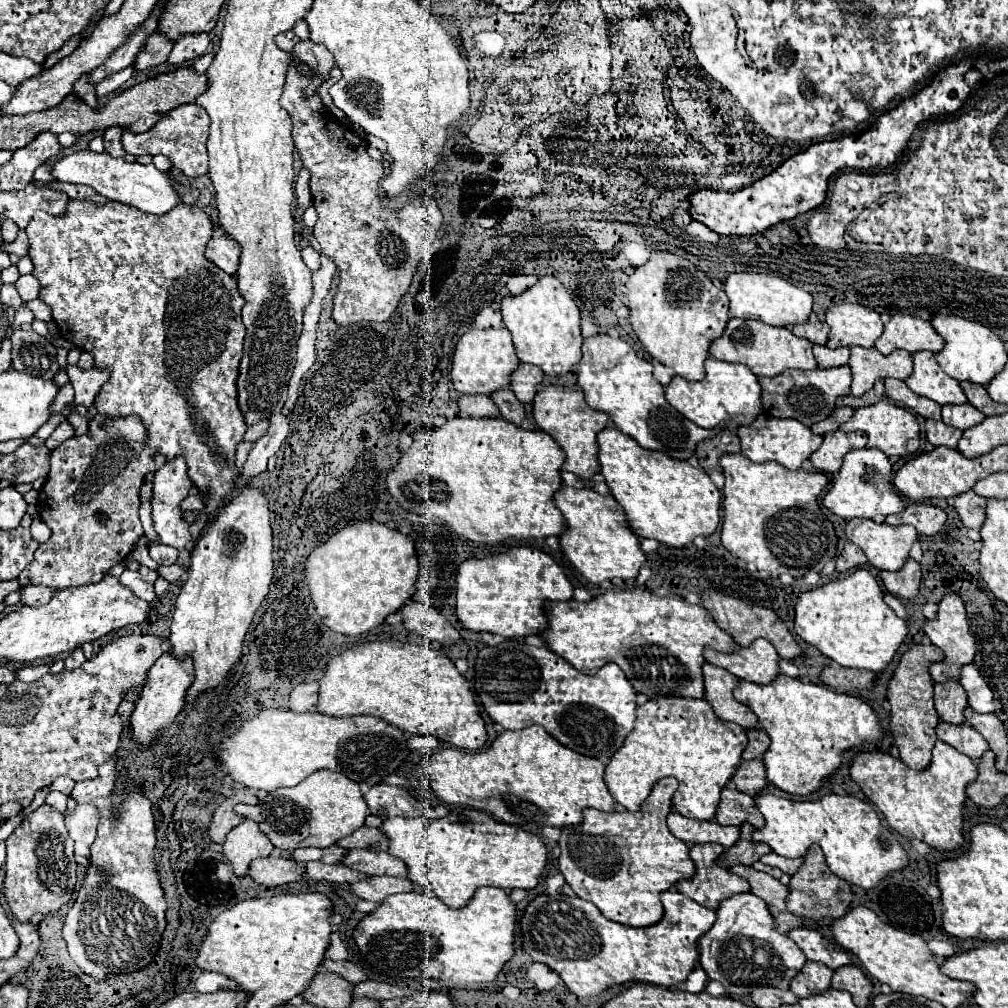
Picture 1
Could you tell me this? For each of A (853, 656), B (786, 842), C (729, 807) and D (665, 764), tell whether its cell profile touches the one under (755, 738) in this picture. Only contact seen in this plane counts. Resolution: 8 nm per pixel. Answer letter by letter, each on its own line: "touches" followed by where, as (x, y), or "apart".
A: apart
B: apart
C: apart
D: touches (746, 744)

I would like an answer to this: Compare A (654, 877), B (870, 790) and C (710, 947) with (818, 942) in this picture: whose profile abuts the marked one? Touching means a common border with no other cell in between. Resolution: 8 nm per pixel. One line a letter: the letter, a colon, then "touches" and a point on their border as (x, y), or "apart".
A: apart
B: apart
C: touches (798, 946)

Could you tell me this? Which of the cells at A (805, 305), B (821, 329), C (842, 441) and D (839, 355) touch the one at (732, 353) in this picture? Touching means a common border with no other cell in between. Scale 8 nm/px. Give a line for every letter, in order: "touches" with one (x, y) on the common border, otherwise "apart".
A: touches (762, 321)
B: touches (800, 336)
C: apart
D: touches (814, 356)

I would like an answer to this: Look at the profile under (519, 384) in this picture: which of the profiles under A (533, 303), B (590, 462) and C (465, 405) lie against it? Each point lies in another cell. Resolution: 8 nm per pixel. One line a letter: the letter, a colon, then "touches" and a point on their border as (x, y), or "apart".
A: touches (535, 366)
B: touches (535, 394)
C: apart

